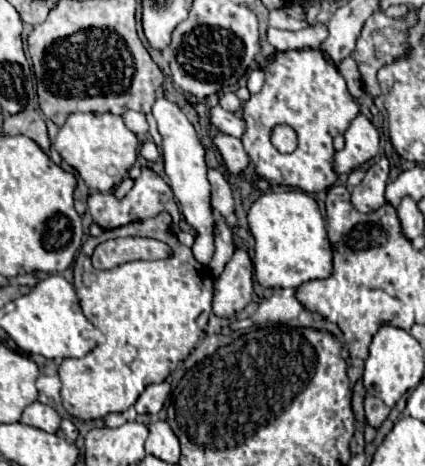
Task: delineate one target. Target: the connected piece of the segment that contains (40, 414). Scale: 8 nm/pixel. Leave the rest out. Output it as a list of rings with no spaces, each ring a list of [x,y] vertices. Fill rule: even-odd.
[[[33,402],[33,404],[29,404],[25,408],[25,412],[23,412],[19,422],[35,426],[35,428],[41,428],[45,432],[57,432],[59,424],[61,424],[61,418],[51,406],[41,404],[41,402]]]

